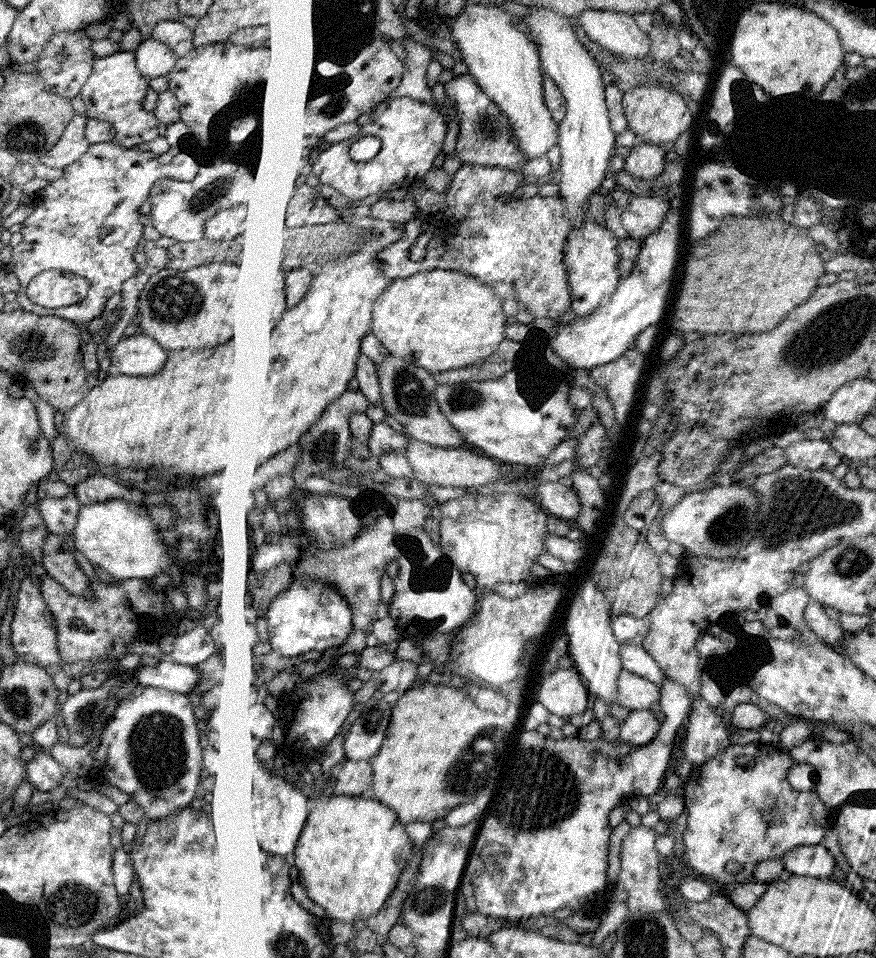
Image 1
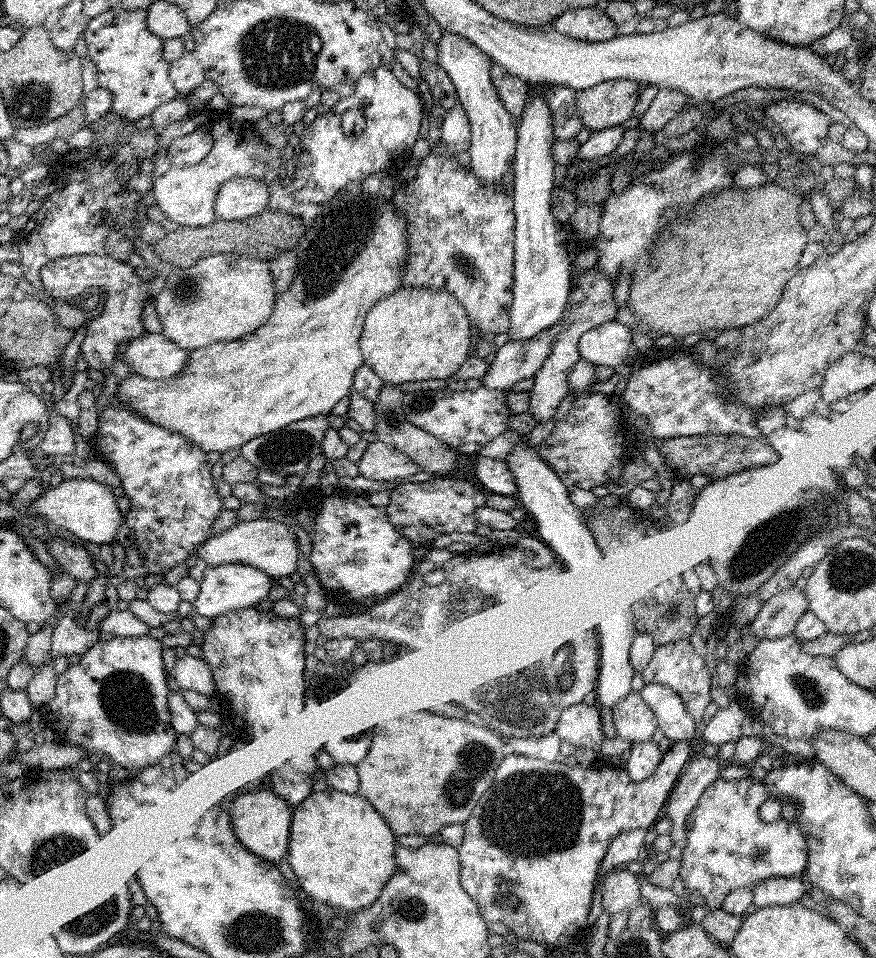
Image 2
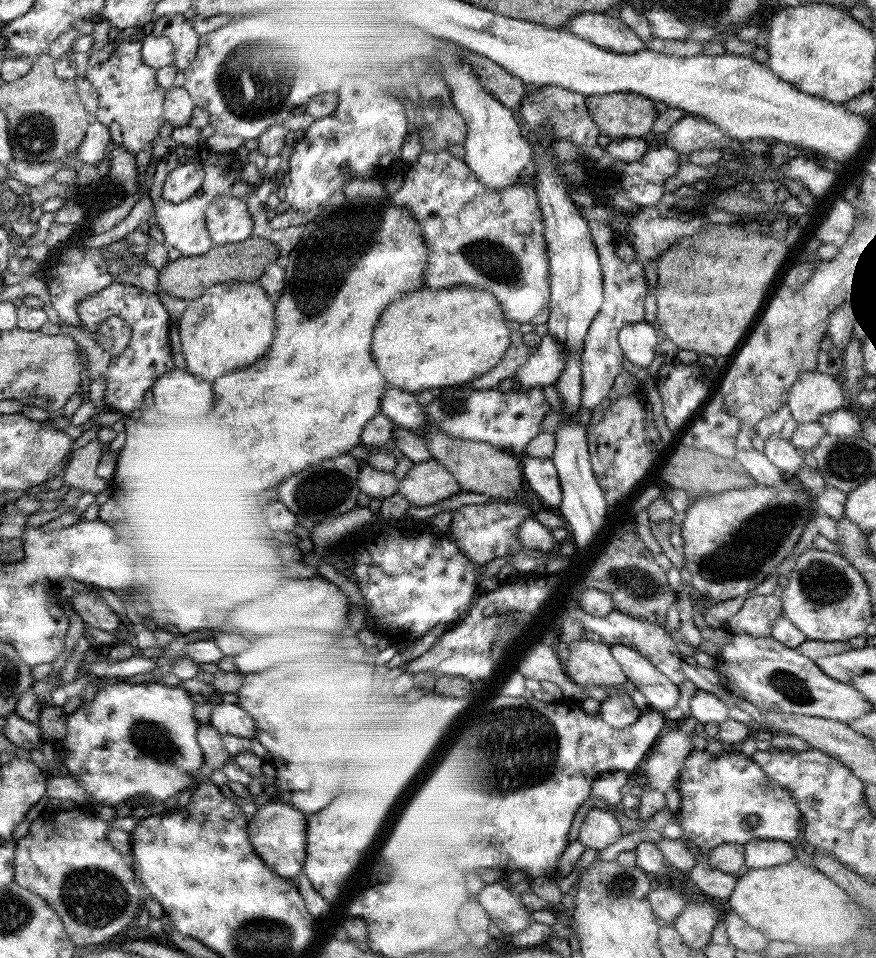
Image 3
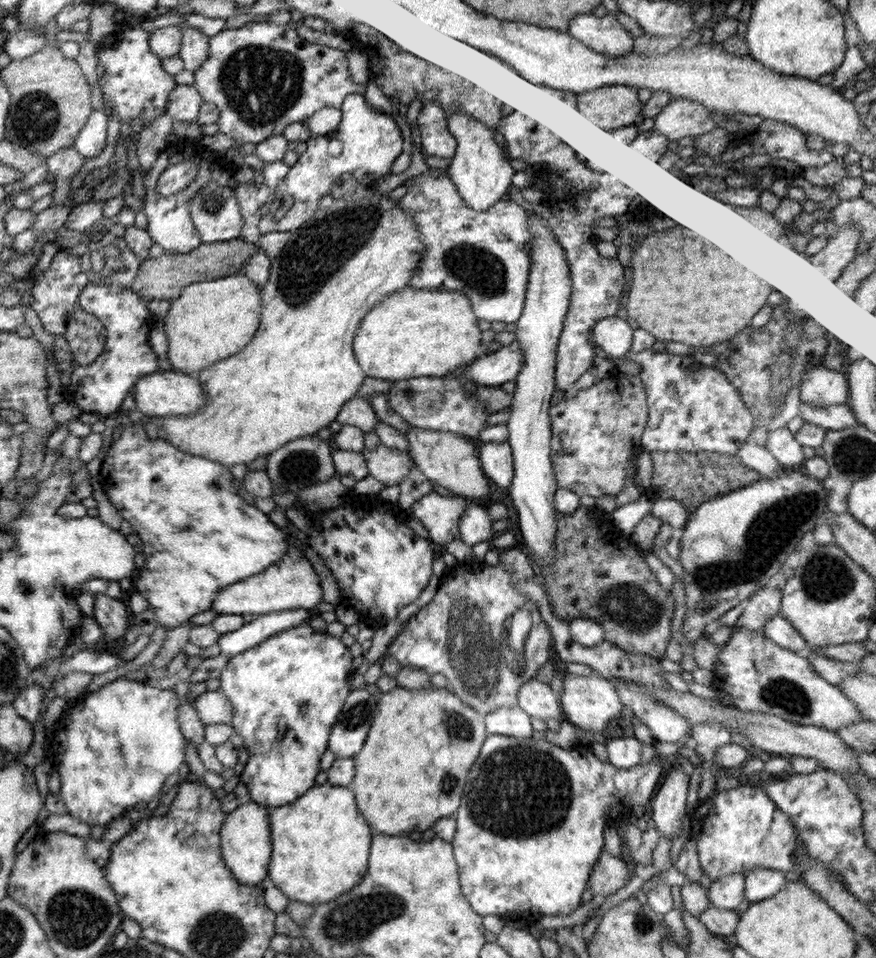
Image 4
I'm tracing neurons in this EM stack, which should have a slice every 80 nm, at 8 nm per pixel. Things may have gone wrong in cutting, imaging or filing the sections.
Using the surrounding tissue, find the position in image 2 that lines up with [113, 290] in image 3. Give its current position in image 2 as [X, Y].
[89, 258]

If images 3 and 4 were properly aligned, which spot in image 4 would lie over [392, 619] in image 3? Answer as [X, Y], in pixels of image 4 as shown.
[367, 598]

